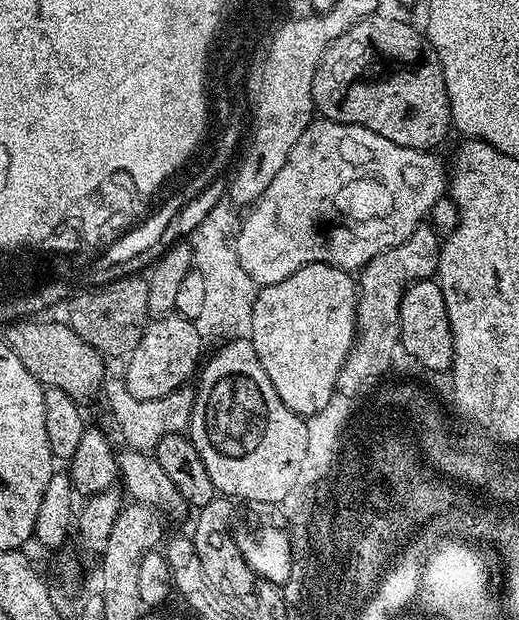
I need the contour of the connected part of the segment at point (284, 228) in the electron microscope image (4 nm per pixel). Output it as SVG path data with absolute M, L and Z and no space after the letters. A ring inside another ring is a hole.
M324 118L313 120L309 128L305 132L301 132L301 140L297 140L297 144L293 144L281 172L277 172L277 176L273 176L273 184L269 184L269 188L265 188L265 192L261 192L259 199L251 203L249 209L244 213L248 214L242 215L241 221L234 231L233 247L241 268L252 277L255 285L259 288L277 284L281 280L293 276L293 272L297 272L310 263L325 263L348 272L362 269L373 256L380 255L381 252L407 240L416 227L426 219L433 204L446 195L449 174L444 162L442 164L435 156L437 155L430 151L405 148L404 145L394 144L385 136L380 136L377 132L372 132L367 128L361 128L360 125L343 125L340 122Z

